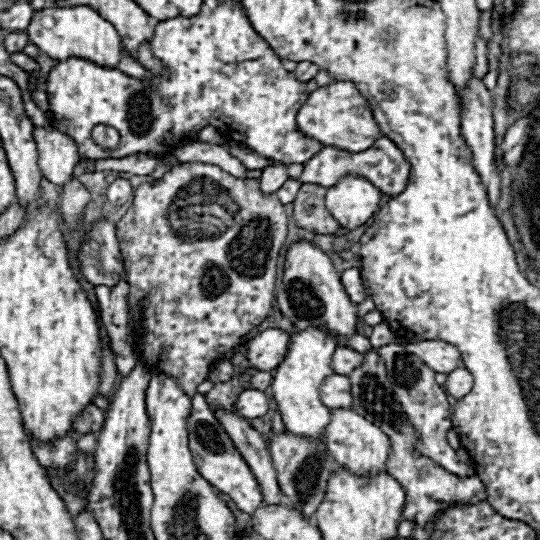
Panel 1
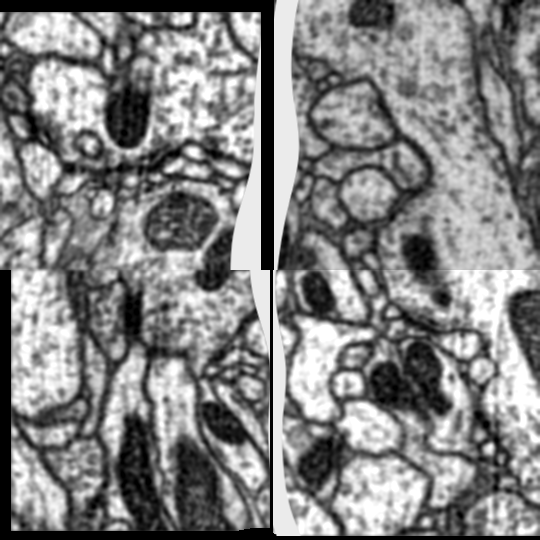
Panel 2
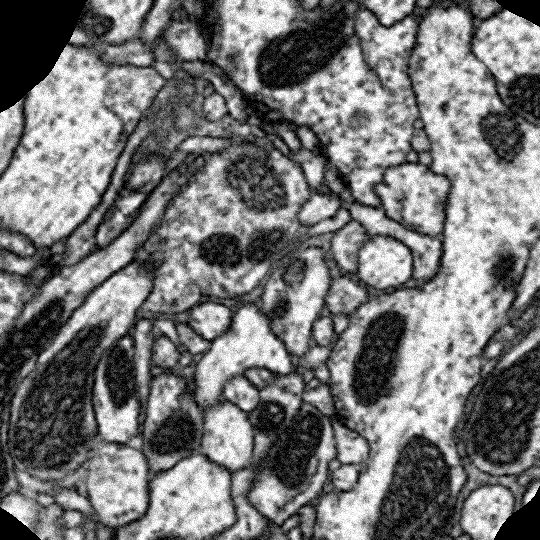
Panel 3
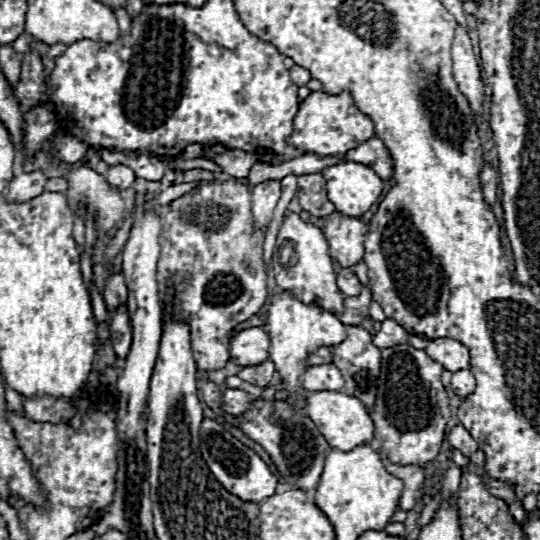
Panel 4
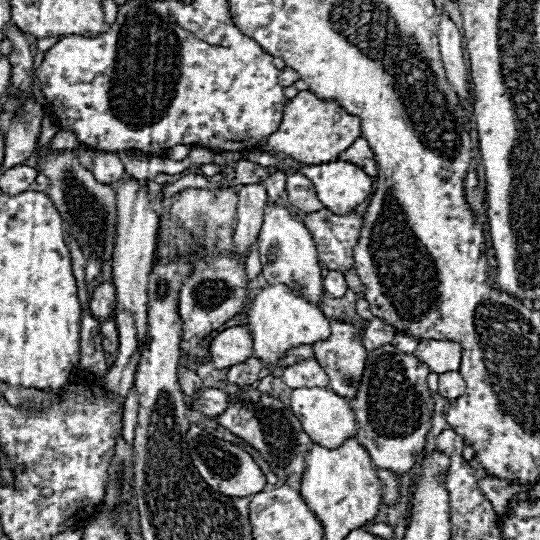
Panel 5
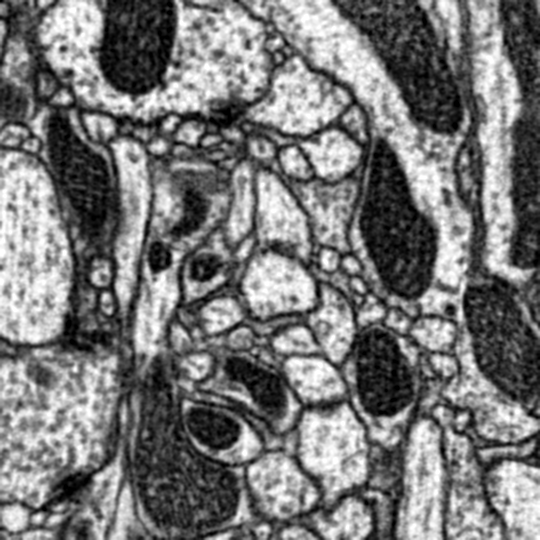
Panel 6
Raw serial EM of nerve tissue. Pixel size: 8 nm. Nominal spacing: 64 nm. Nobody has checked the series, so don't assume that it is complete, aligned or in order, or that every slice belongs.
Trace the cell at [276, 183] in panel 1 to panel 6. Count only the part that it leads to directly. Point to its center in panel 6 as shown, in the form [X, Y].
[241, 222]

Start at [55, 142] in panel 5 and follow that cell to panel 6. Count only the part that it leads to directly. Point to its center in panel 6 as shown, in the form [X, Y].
[64, 98]

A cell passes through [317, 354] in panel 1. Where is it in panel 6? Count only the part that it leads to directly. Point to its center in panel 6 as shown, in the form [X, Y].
[275, 284]

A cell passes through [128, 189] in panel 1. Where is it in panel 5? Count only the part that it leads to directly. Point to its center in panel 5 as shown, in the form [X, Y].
[107, 167]

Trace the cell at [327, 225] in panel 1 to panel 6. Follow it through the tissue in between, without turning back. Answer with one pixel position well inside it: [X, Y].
[293, 160]

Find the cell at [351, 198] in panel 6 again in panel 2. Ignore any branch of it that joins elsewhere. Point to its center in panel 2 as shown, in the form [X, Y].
[356, 242]

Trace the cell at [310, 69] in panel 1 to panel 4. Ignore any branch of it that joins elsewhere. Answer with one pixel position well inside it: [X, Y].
[300, 76]

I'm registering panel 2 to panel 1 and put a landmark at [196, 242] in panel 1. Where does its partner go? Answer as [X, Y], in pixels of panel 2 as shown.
[173, 252]

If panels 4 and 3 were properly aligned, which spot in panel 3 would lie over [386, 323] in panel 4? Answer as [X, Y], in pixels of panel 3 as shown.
[324, 385]

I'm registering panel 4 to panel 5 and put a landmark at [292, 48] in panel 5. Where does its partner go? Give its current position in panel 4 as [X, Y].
[303, 47]

